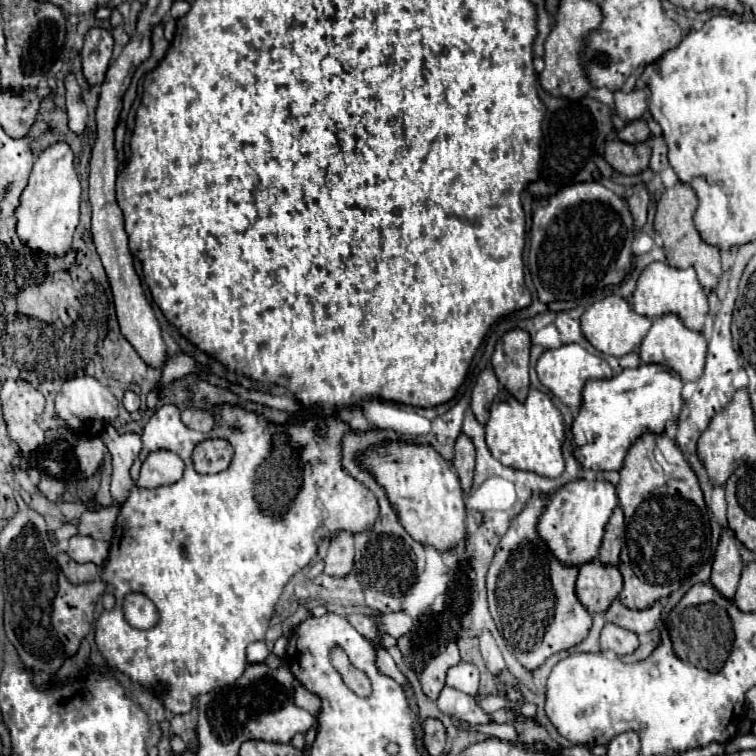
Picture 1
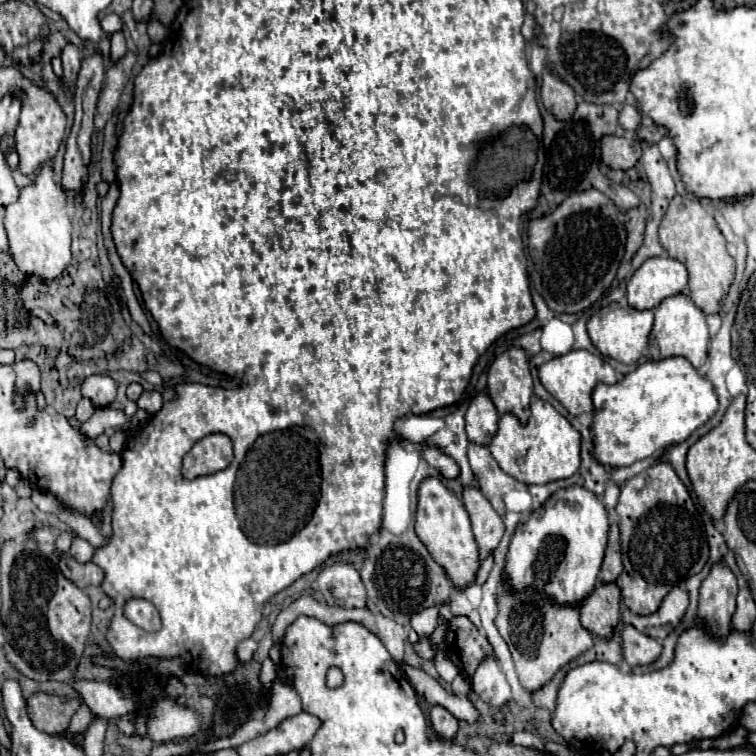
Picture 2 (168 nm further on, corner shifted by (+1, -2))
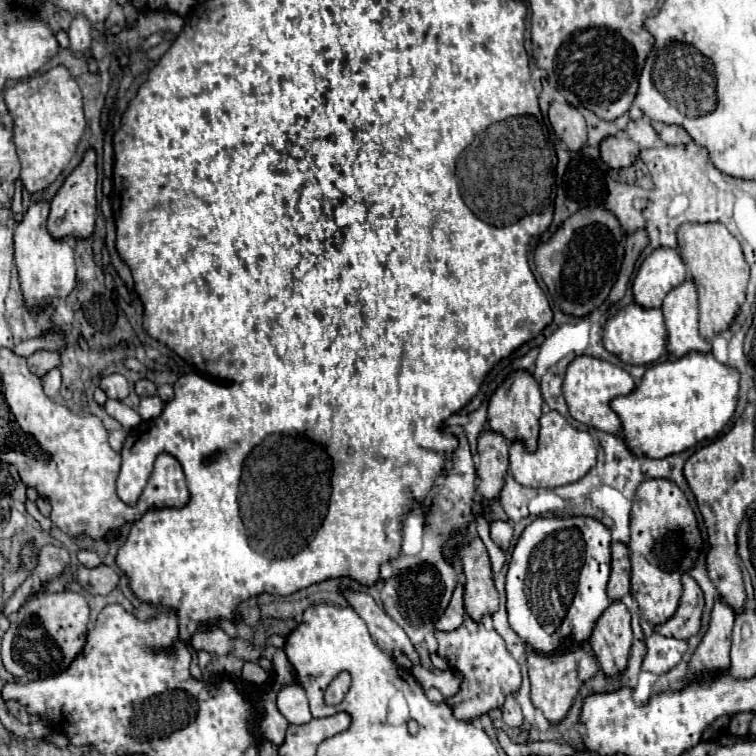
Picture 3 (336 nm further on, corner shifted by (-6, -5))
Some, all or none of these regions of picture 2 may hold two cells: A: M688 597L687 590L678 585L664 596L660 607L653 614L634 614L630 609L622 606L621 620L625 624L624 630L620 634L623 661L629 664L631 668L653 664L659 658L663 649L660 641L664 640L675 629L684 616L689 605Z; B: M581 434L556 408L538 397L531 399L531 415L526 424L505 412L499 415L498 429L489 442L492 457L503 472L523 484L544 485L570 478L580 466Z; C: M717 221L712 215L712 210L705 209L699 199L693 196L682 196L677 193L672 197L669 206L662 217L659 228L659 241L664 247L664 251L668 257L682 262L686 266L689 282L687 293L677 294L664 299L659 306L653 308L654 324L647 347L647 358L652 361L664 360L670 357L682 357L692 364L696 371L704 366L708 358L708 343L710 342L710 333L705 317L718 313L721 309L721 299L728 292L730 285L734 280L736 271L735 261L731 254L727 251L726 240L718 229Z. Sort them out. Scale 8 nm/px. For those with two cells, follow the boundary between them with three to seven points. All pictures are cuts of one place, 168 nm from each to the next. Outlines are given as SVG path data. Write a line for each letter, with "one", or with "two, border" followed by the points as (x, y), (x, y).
A: two, border (625, 625), (631, 624), (639, 631), (660, 640)
B: one
C: two, border (687, 293), (688, 297), (705, 316)

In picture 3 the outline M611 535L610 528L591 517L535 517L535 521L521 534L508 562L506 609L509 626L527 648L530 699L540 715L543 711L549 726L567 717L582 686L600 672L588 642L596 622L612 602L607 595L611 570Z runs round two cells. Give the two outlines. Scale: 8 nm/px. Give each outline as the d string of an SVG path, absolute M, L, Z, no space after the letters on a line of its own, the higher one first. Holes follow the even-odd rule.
M539 516L525 528L508 562L506 609L509 626L526 648L542 656L560 655L570 642L586 645L603 611L612 602L607 595L611 570L610 528L586 516Z
M570 642L560 655L542 656L526 650L528 678L530 679L530 699L536 710L547 717L552 726L567 717L571 707L585 682L594 679L600 672L591 646Z

